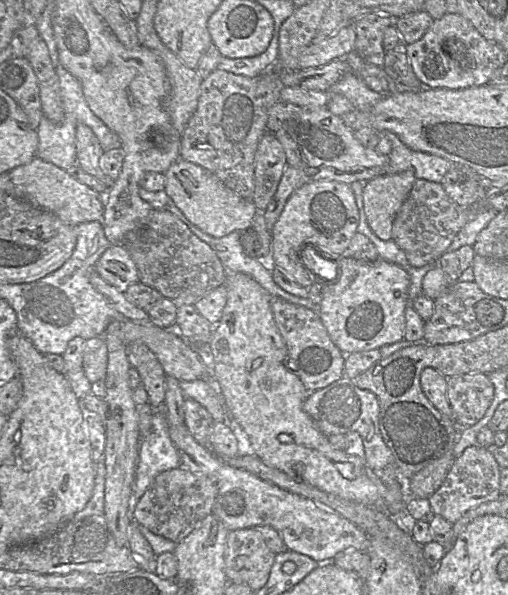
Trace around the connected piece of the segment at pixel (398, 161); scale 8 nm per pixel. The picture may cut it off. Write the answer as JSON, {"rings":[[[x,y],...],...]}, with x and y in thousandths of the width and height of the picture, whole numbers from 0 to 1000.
{"rings":[[[750,220],[748,225],[762,230],[772,244],[764,261],[762,292],[811,286],[819,301],[868,308],[876,292],[896,274],[872,264],[813,252],[770,220]]]}

